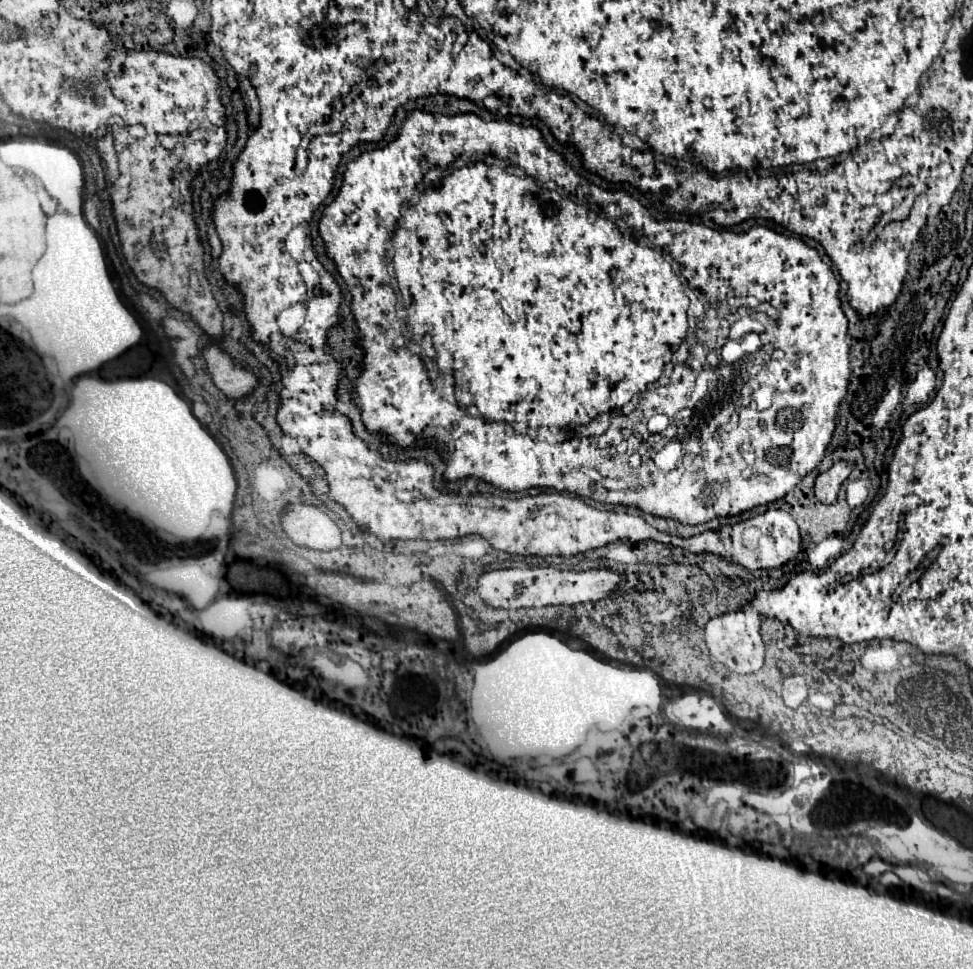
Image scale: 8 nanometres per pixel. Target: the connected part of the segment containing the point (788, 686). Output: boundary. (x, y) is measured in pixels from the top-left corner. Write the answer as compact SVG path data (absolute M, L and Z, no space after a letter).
M801 674L785 676L783 680L783 700L789 708L799 708L807 698L807 684Z

